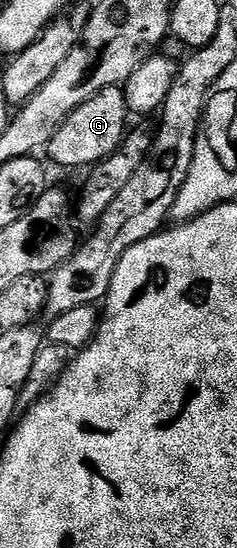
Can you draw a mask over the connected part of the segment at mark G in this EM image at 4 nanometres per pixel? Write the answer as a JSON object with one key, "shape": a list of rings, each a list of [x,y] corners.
{"shape":[[[124,87],[99,90],[99,94],[87,98],[87,102],[83,102],[83,106],[74,110],[63,122],[63,126],[55,130],[55,138],[51,138],[47,145],[47,153],[61,168],[92,169],[94,164],[117,153],[130,127],[129,119],[131,113]]]}

